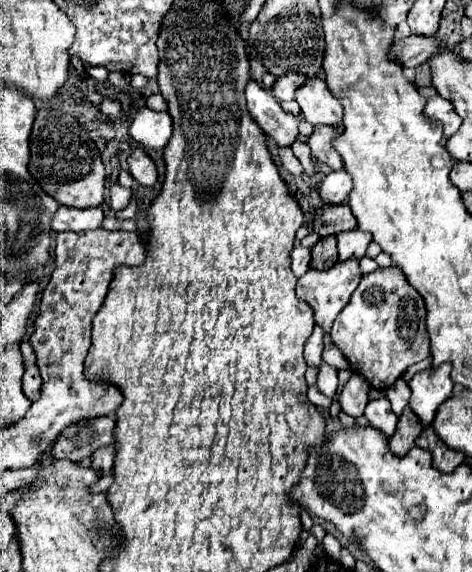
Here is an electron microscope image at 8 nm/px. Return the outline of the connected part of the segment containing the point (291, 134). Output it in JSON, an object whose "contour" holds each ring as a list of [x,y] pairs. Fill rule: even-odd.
{"contour":[[[249,81],[245,87],[247,105],[253,121],[277,143],[277,145],[291,145],[299,135],[299,117],[289,115],[281,109],[279,101],[265,91],[257,81]]]}

